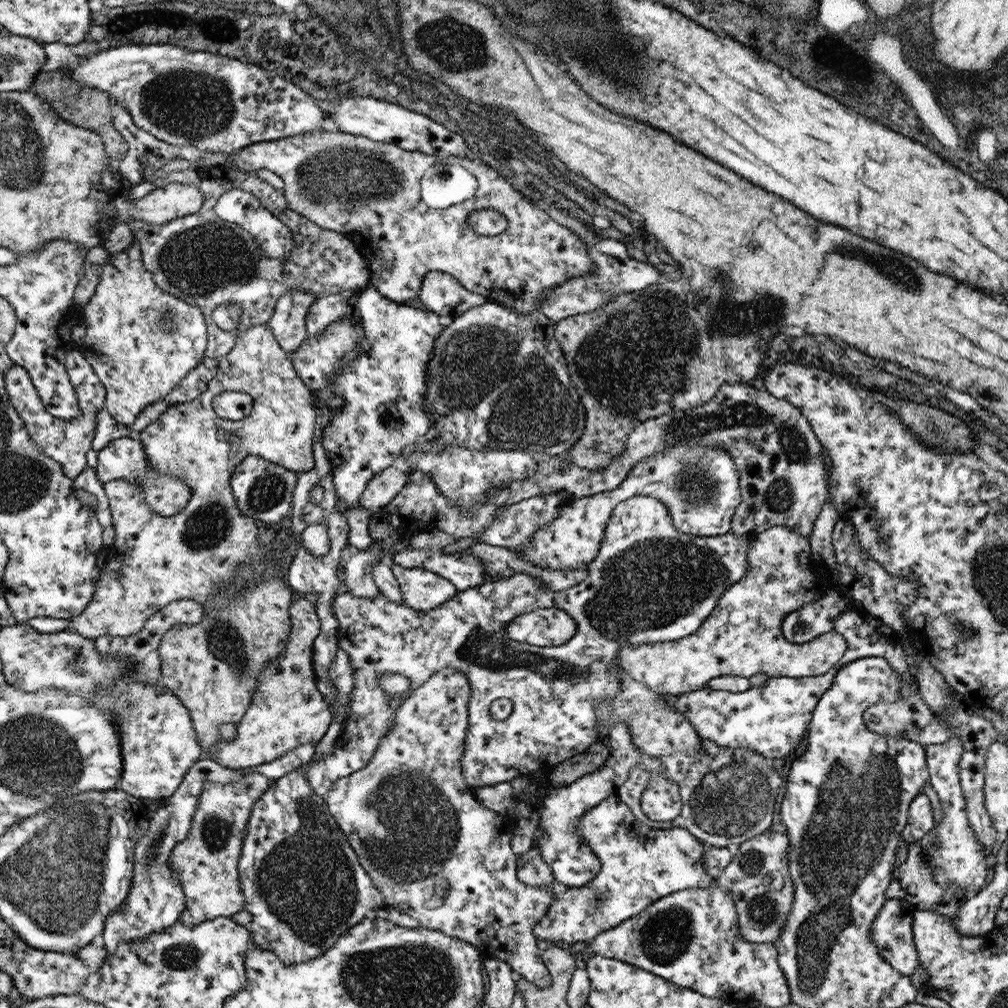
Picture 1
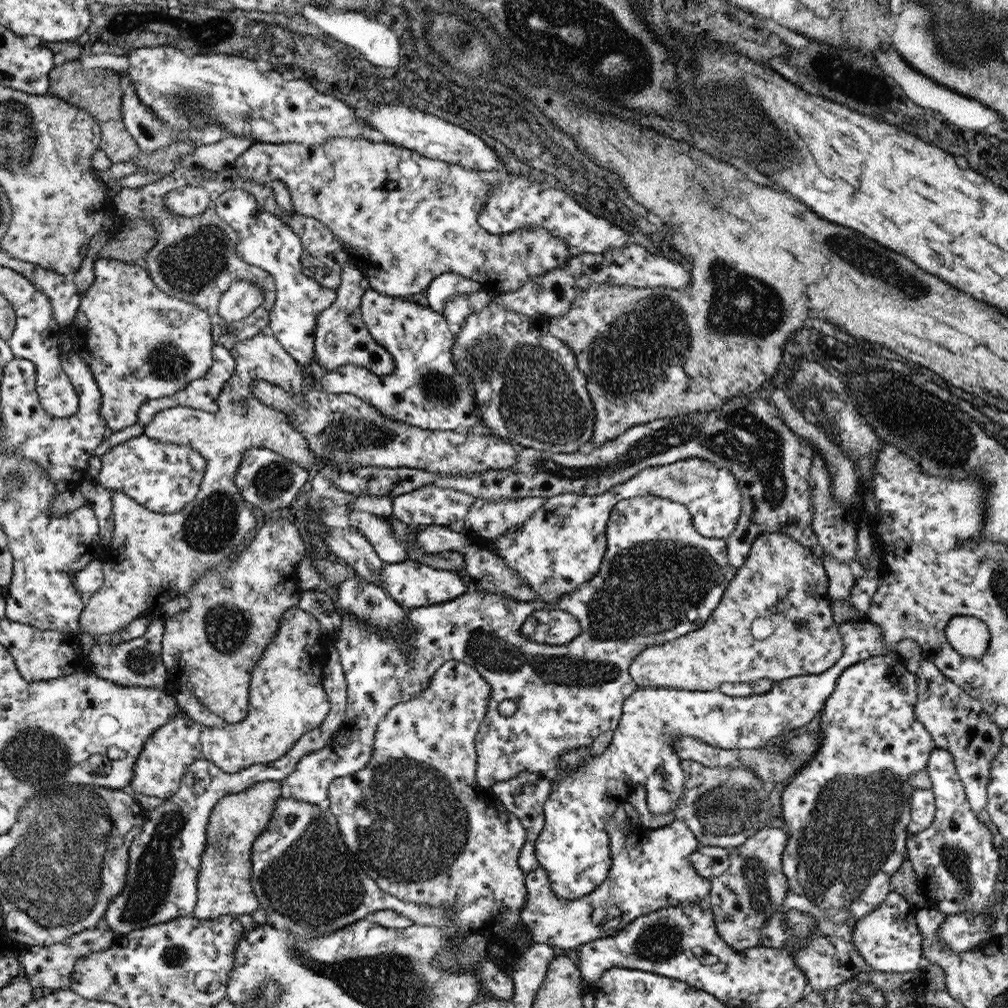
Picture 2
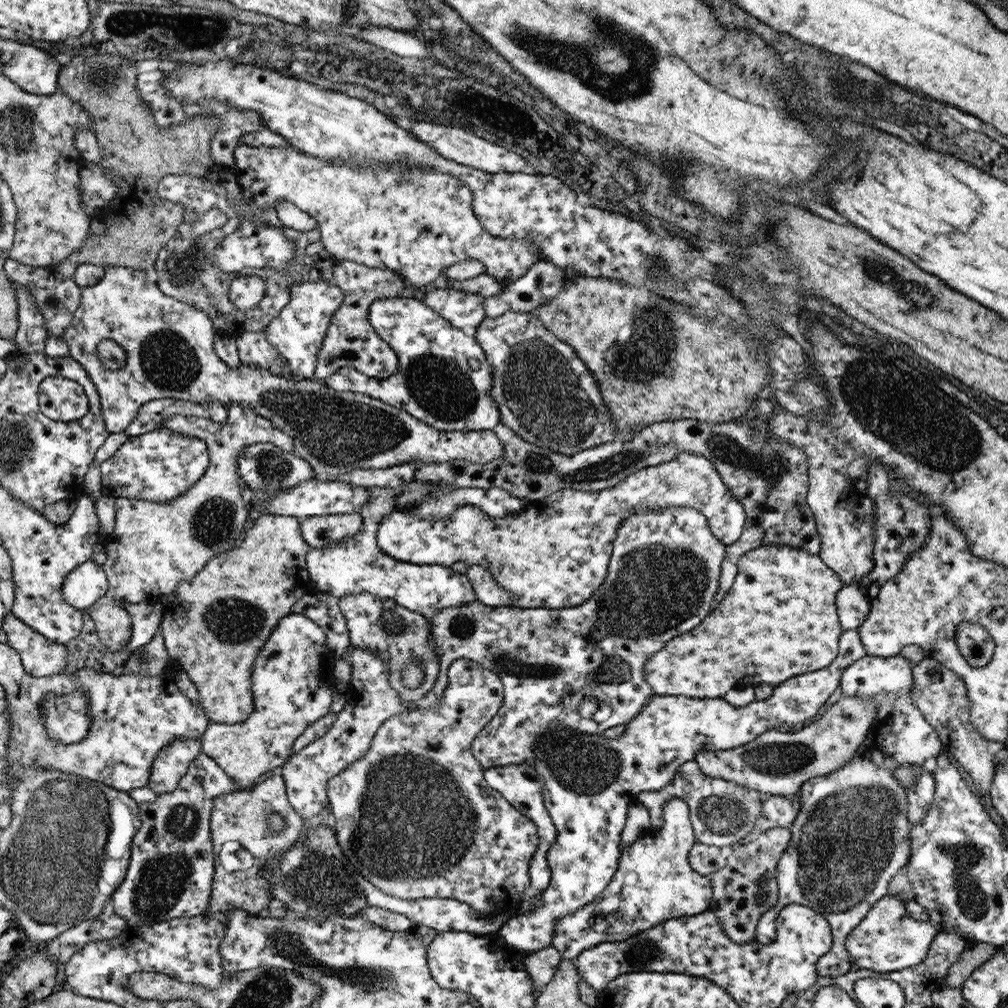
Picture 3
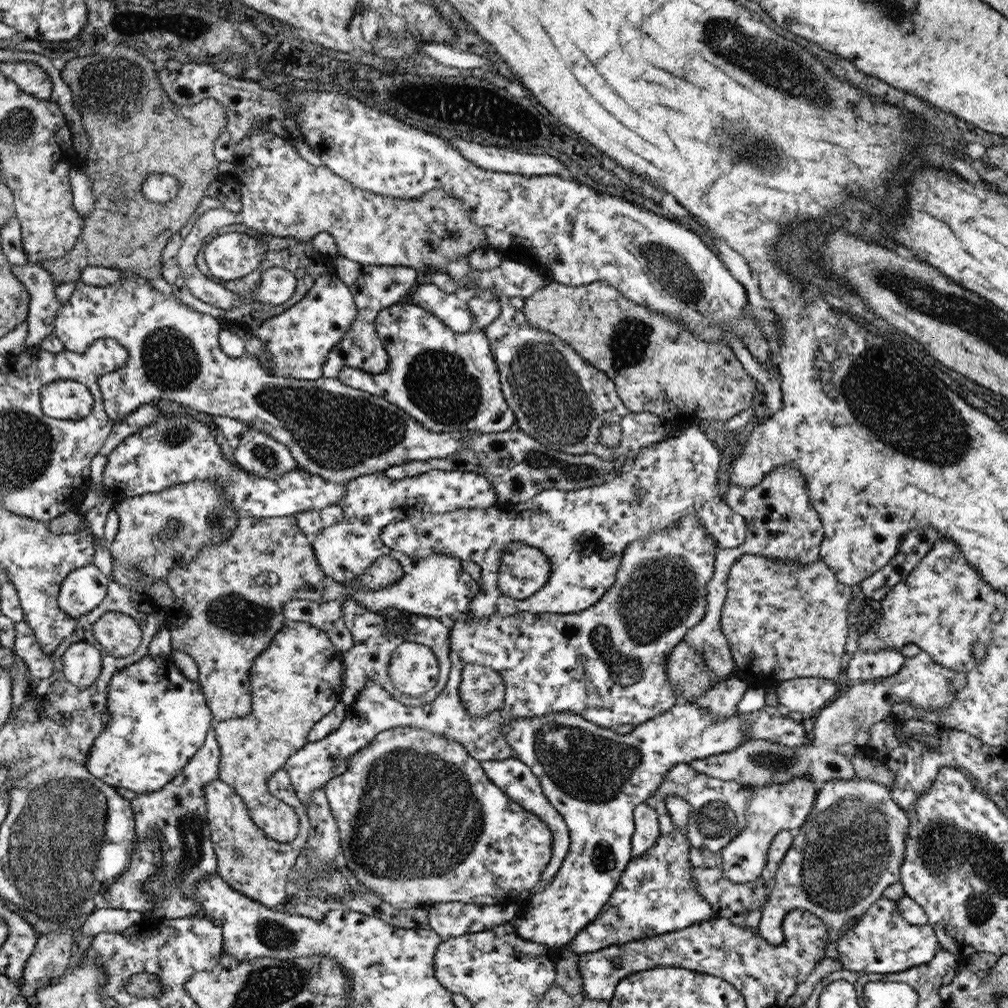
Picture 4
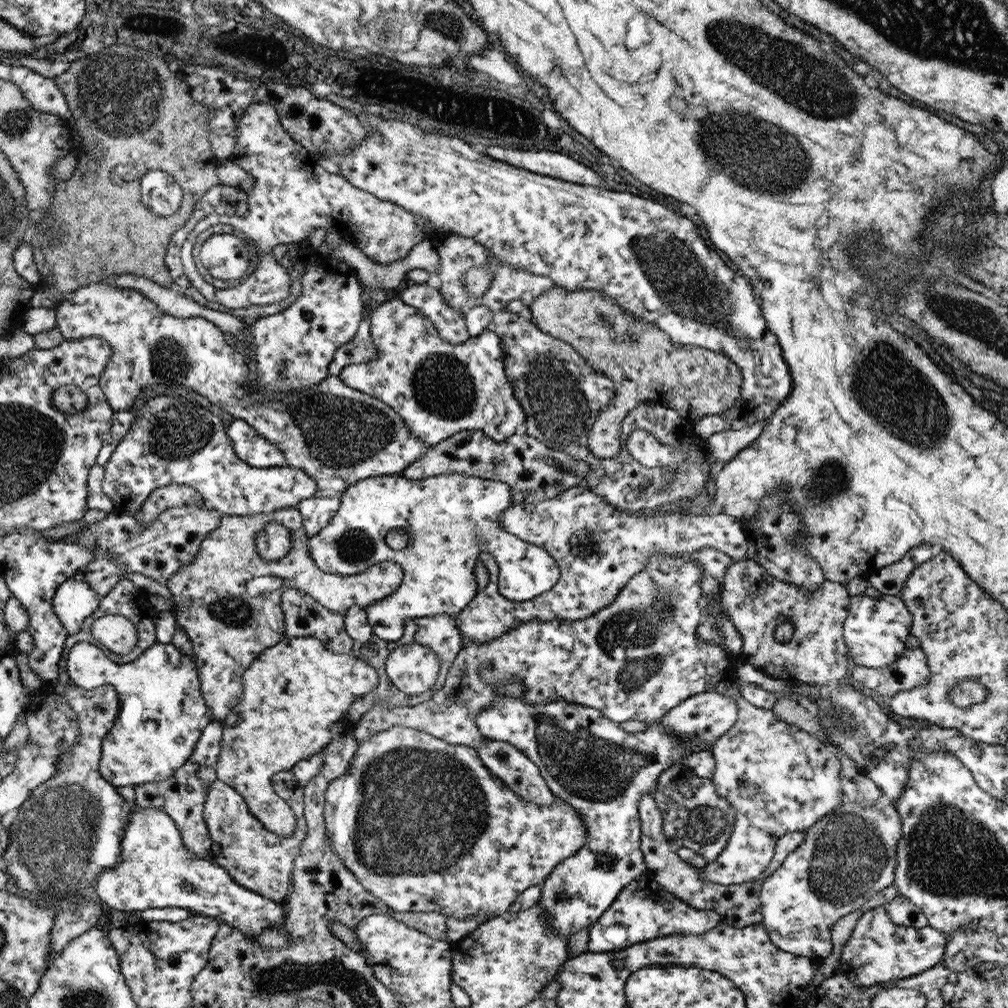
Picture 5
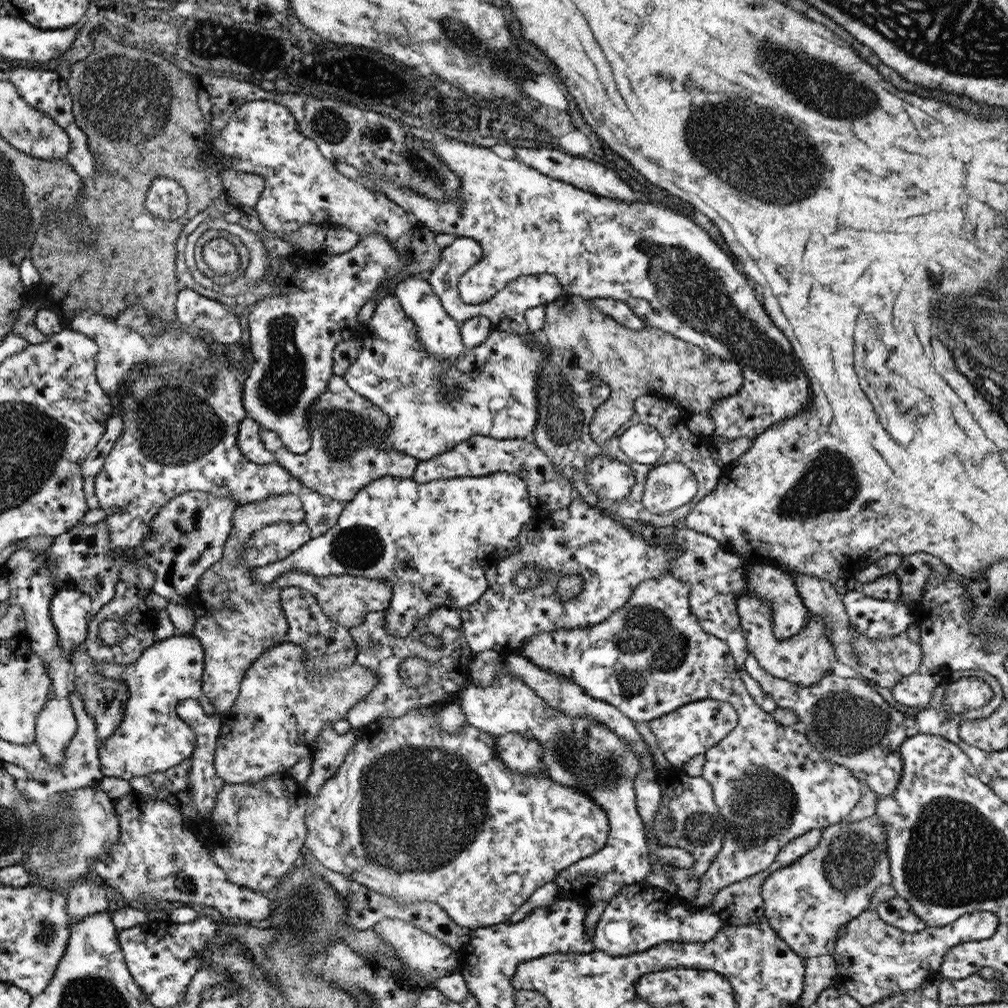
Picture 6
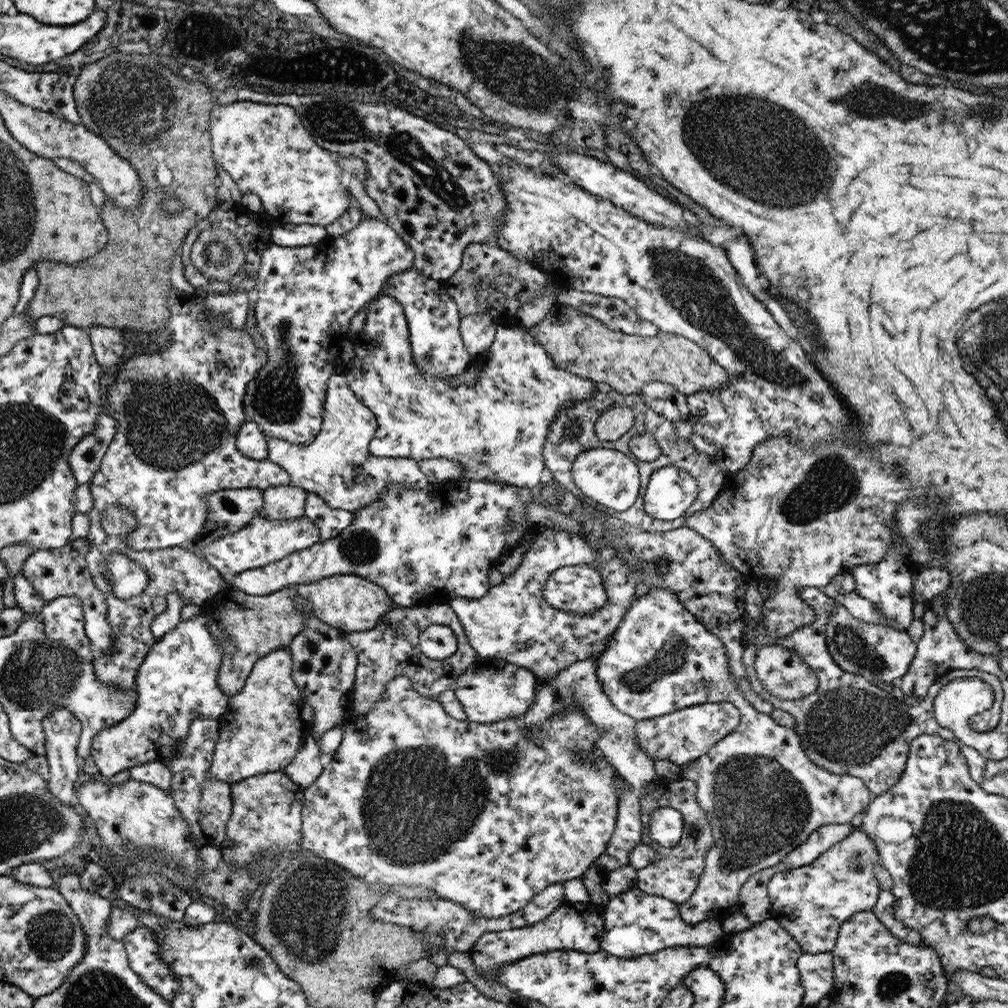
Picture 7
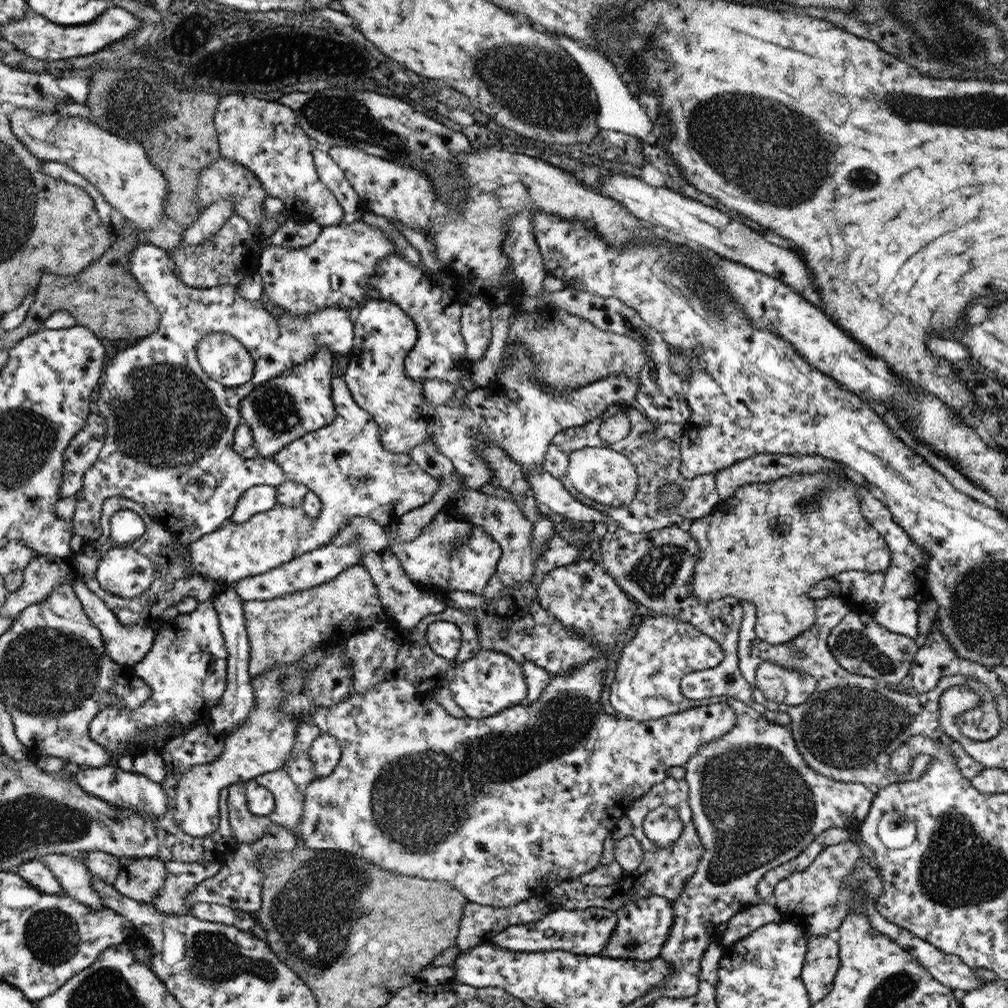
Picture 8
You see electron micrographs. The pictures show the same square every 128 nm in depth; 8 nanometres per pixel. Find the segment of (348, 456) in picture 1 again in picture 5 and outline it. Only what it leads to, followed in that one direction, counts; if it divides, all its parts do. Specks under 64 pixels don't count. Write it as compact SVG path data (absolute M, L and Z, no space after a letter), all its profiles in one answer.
M393 297L377 305L369 314L369 319L370 336L375 344L374 360L343 368L338 376L349 388L391 406L407 431L425 446L440 444L445 438L462 431L480 431L494 441L500 441L514 434L515 428L525 423L523 409L514 398L514 386L506 375L506 354L501 349L501 339L495 333L485 329L479 336L467 338L461 344L449 344L437 334L429 319Z

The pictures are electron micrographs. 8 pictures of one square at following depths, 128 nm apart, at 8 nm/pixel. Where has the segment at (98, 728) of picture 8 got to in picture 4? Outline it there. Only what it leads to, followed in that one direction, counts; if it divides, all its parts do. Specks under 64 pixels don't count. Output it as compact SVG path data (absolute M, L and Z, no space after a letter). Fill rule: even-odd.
M76 642L63 653L65 680L79 690L91 686L101 673L101 652L85 642ZM145 655L137 662L116 670L107 684L103 716L103 730L89 746L85 768L118 791L127 789L143 793L158 791L169 783L205 742L207 729L214 723L199 683L187 680L169 656L153 658Z

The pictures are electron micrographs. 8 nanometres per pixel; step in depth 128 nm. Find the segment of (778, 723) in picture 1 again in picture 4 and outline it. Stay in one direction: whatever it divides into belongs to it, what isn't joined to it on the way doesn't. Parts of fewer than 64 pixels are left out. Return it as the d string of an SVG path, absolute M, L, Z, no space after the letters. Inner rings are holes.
M797 678L773 687L779 705L787 712L811 712L833 700L835 686L829 678ZM678 701L669 710L641 724L633 725L631 732L622 735L614 733L611 728L587 721L571 711L509 719L505 725L501 725L505 742L513 750L513 755L526 764L537 777L543 796L561 815L569 837L568 850L557 873L540 892L530 896L529 904L523 908L523 913L511 921L515 925L515 933L523 940L557 950L569 940L573 940L575 934L583 930L591 920L595 920L595 916L603 911L614 892L623 870L626 870L632 860L631 820L634 807L645 803L645 799L659 788L663 775L673 765L702 759L718 752L731 751L745 742L747 732L741 725L743 722L738 715L733 714L725 720L713 720L709 712L687 701Z

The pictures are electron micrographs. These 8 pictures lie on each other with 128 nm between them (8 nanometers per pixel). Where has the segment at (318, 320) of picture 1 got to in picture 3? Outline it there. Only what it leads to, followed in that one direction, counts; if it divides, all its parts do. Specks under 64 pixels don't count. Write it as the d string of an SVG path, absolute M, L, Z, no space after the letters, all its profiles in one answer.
M337 260L333 267L333 278L333 284L342 289L343 301L333 312L330 326L323 336L313 380L325 381L343 368L355 369L359 374L366 374L375 379L388 378L396 372L397 360L388 344L377 336L367 321L367 314L373 300L395 298L408 293L401 275L391 269L369 268L351 261Z

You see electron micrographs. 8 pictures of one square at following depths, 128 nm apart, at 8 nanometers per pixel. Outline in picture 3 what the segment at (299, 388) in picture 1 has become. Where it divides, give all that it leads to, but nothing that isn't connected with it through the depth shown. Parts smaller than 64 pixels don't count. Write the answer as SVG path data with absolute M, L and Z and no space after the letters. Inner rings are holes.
M251 272L241 275L230 281L227 288L228 306L234 306L239 310L254 308L265 295L265 283L261 278ZM263 331L240 334L235 338L235 348L241 365L265 369L275 376L281 374L283 364ZM233 402L227 406L228 420L225 423L180 415L163 421L161 428L205 441L210 457L210 466L205 474L182 496L167 503L113 498L114 526L109 542L104 545L106 558L101 566L109 587L102 598L85 608L93 621L93 632L103 647L119 652L131 639L131 621L123 608L125 601L153 602L161 595L175 595L175 587L181 581L193 579L207 561L231 548L231 544L239 538L245 520L249 520L237 486L235 459L239 458L243 448L255 443L271 443L283 451L296 450L291 436L274 428L254 411L245 404Z

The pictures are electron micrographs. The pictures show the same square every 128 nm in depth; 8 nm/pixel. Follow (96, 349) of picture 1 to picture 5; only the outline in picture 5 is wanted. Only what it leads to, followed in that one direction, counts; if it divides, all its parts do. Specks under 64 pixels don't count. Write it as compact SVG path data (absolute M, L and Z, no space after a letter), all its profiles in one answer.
M99 283L87 284L86 286L77 288L75 292L55 306L55 328L61 333L62 339L97 337L107 340L107 344L110 344L111 357L102 371L98 384L101 386L102 393L105 394L106 401L110 403L113 412L125 411L126 408L131 406L135 397L139 394L140 389L142 390L145 384L161 384L161 382L177 382L177 384L183 384L183 386L195 391L195 393L206 397L209 403L219 405L219 408L223 409L223 412L229 413L233 419L245 421L247 425L250 425L254 429L254 432L257 433L259 437L265 437L271 444L275 444L275 448L279 448L279 450L283 452L283 456L286 457L286 465L291 468L297 468L301 470L301 472L305 472L307 476L311 476L315 482L314 484L317 485L316 494L323 497L339 498L343 492L347 492L347 490L359 480L365 480L379 475L400 475L409 464L421 457L427 449L431 448L431 446L425 446L419 438L415 438L415 436L407 431L404 423L391 406L383 404L383 402L376 400L374 397L366 396L363 392L358 392L357 389L349 388L348 385L343 384L339 376L328 375L322 383L312 387L310 390L299 391L295 394L278 395L277 397L270 397L265 401L258 401L257 404L251 404L252 394L256 394L256 387L253 387L252 384L248 386L248 388L245 386L249 372L247 366L243 364L243 357L235 353L232 343L213 323L199 316L191 318L169 316L169 314L163 312L150 298L143 296L139 291L133 289L117 288L109 284Z

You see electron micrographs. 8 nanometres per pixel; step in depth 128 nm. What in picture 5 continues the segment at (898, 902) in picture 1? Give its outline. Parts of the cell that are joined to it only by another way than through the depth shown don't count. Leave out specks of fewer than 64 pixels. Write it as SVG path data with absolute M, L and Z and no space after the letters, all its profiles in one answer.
M882 906L871 908L863 913L855 922L850 936L839 952L839 968L837 973L845 974L851 982L869 988L875 984L904 980L926 972L935 964L942 962L943 950L947 942L947 933L939 929L923 926L923 928L907 928L893 924Z

